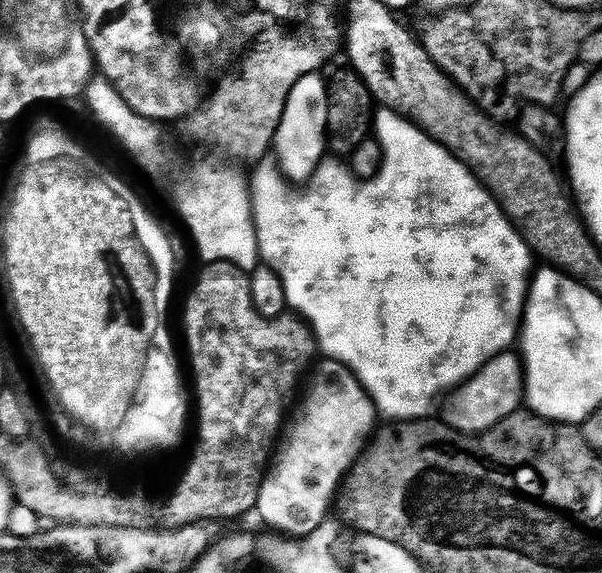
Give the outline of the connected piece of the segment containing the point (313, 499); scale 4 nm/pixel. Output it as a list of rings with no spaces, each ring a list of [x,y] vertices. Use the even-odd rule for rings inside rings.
[[[325,357],[322,360],[321,364],[318,362],[312,368],[313,376],[312,371],[308,376],[309,388],[306,389],[293,420],[291,415],[284,424],[275,458],[261,480],[261,492],[257,498],[256,514],[261,514],[261,519],[267,526],[289,535],[285,537],[308,537],[326,526],[325,518],[329,515],[329,506],[332,505],[333,498],[339,495],[339,488],[349,474],[350,467],[362,458],[379,423],[379,416],[372,400],[352,371],[335,359]]]

